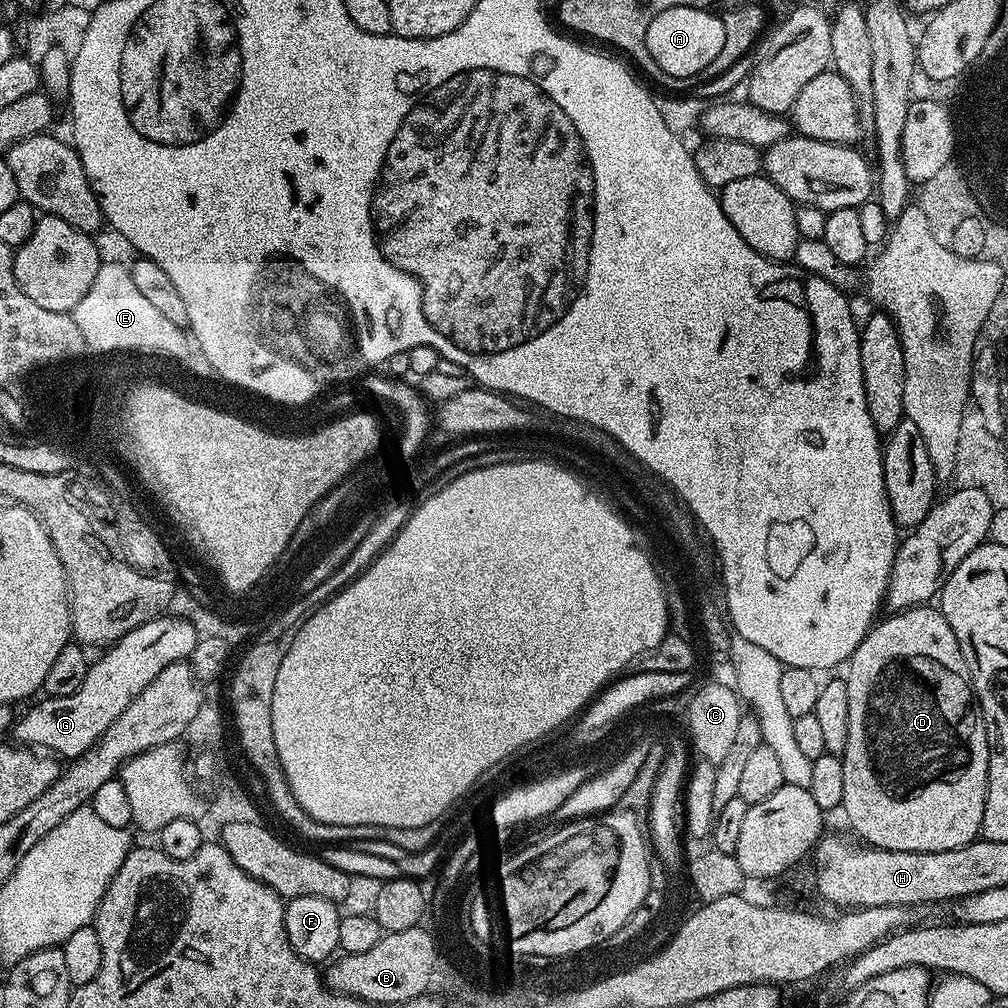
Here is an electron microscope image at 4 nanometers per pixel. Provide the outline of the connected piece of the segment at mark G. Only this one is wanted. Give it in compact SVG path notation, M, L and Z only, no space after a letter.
M161 614L155 620L130 630L107 650L101 651L97 660L95 657L89 663L86 678L76 693L41 699L41 704L34 705L21 720L19 717L14 724L15 739L60 758L81 756L100 739L114 718L118 718L118 714L122 714L122 710L126 710L126 706L130 706L130 702L134 702L134 698L138 698L138 694L142 694L162 670L166 670L166 666L191 657L197 639L191 622L177 614Z

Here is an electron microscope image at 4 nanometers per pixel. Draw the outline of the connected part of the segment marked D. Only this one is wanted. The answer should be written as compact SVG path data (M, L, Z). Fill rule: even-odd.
M917 606L905 608L892 614L889 620L882 620L865 634L863 642L856 647L852 657L846 661L846 669L848 668L846 679L848 682L848 693L850 694L850 734L846 734L846 750L842 757L844 762L842 766L842 798L844 799L842 813L844 812L845 818L848 819L849 826L861 836L859 839L865 845L873 848L902 850L903 852L945 852L946 850L961 848L972 843L973 840L980 836L982 814L984 813L984 803L986 802L986 790L988 789L988 732L984 729L984 717L980 715L980 710L972 691L972 676L968 673L966 658L962 658L962 650L958 646L958 638L954 638L954 630L950 630L950 622L946 622L946 618L940 613L939 607Z

